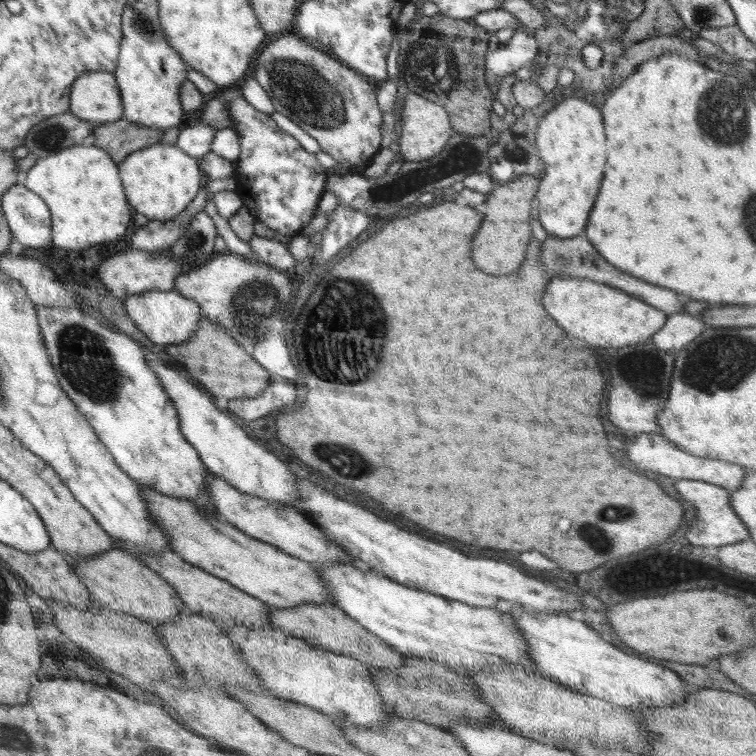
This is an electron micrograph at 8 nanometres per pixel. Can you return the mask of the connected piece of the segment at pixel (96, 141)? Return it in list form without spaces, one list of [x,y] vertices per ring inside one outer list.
[[[122,118],[116,122],[99,125],[84,143],[104,149],[112,160],[120,164],[129,154],[160,143],[164,132],[164,129],[139,126]]]

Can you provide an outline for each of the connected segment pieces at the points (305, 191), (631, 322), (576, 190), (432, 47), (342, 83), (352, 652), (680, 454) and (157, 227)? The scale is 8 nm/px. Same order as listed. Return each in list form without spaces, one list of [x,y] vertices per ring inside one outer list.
[[[237,88],[236,96],[228,101],[229,118],[232,129],[240,137],[240,154],[234,162],[234,176],[237,184],[237,192],[244,201],[248,214],[253,220],[260,220],[283,235],[298,234],[302,228],[314,218],[319,208],[321,196],[325,192],[327,170],[320,165],[315,154],[306,152],[302,145],[290,134],[284,132],[268,115],[255,110],[242,98],[241,88]]]
[[[556,277],[552,278],[546,286],[546,294],[542,296],[542,304],[546,312],[572,336],[588,342],[588,344],[602,344],[607,348],[624,348],[626,344],[638,344],[648,340],[666,324],[667,314],[654,306],[633,297],[632,295],[592,279],[584,277]]]
[[[578,96],[563,99],[537,124],[535,141],[545,172],[535,196],[541,227],[551,236],[570,238],[584,233],[604,176],[606,148],[602,116],[592,106],[598,100]]]
[[[439,12],[434,16],[423,15],[417,22],[412,21],[404,39],[406,86],[414,94],[420,94],[426,100],[442,106],[449,115],[452,130],[459,134],[482,136],[490,133],[490,116],[495,96],[488,87],[489,81],[485,75],[485,56],[488,54],[489,35],[490,32],[476,24],[474,17],[459,19]]]
[[[286,34],[284,38],[280,37],[269,43],[256,62],[254,79],[270,96],[274,110],[315,138],[322,152],[330,154],[336,160],[336,166],[344,166],[359,174],[381,149],[380,127],[384,113],[377,103],[375,83],[354,69],[341,66],[341,62],[331,58],[327,52],[308,45],[302,37]]]
[[[300,604],[290,608],[270,607],[270,623],[282,629],[290,636],[301,638],[312,646],[339,655],[355,658],[368,666],[400,668],[404,663],[404,656],[392,645],[384,642],[375,634],[368,632],[364,626],[348,618],[346,614],[334,605]]]
[[[642,433],[634,436],[634,442],[628,444],[626,448],[628,452],[628,460],[638,468],[642,470],[654,470],[654,472],[660,472],[664,476],[670,476],[670,478],[688,478],[694,480],[706,481],[721,487],[726,487],[726,490],[734,491],[742,480],[749,475],[751,470],[746,470],[744,466],[740,466],[734,462],[728,462],[722,459],[716,459],[716,457],[701,457],[694,456],[676,446],[670,439],[664,437],[664,435],[656,435],[654,433]]]
[[[203,186],[194,200],[177,217],[167,221],[150,220],[132,236],[132,248],[146,252],[168,251],[169,247],[188,230],[190,222],[208,204],[209,188]]]

